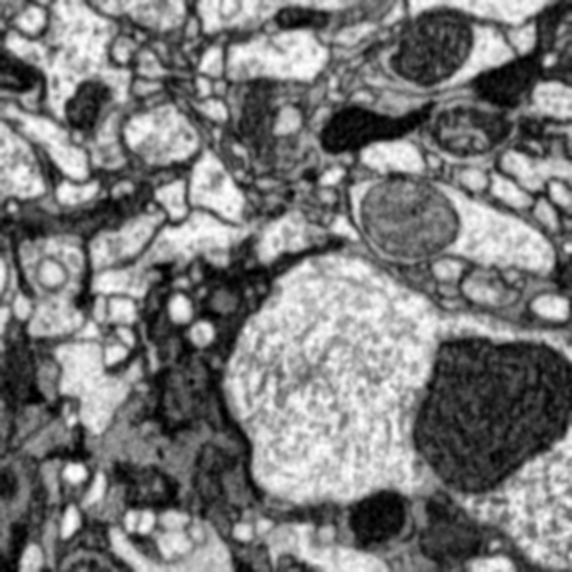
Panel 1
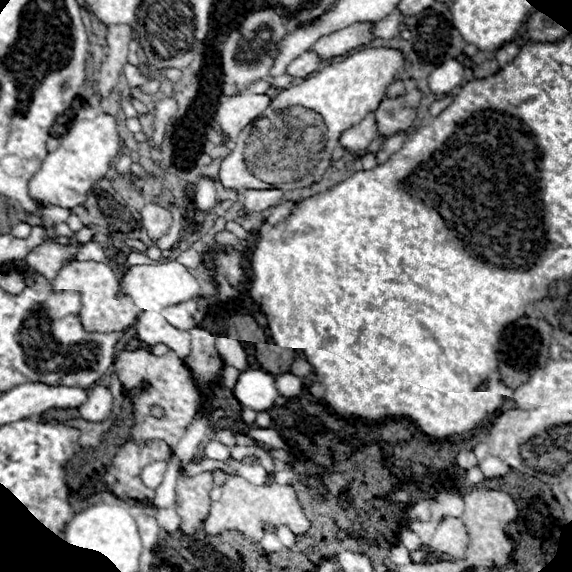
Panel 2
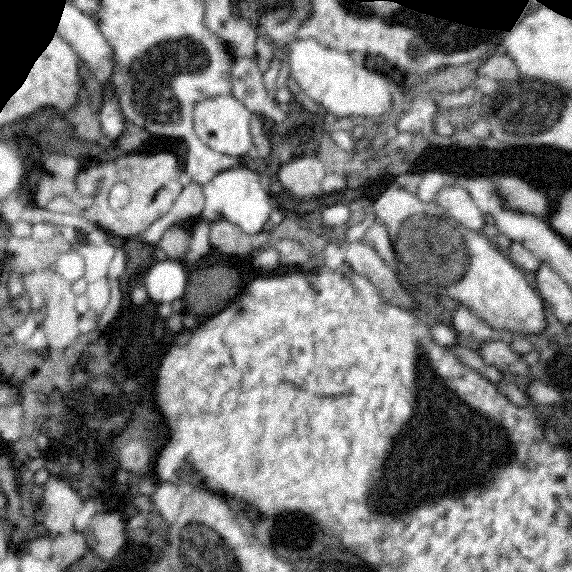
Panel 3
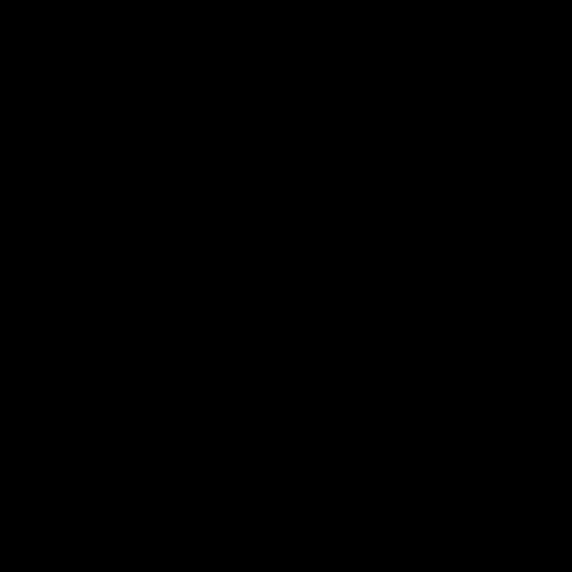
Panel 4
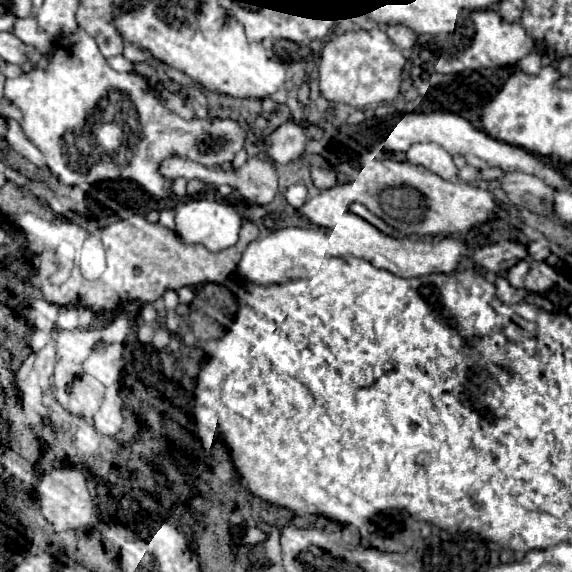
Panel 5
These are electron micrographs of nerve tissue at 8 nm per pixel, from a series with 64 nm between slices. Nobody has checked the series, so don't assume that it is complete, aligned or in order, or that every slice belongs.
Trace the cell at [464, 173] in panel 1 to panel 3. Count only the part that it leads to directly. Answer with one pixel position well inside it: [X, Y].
[525, 260]

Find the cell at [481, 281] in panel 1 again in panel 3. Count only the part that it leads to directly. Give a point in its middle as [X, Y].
[497, 355]

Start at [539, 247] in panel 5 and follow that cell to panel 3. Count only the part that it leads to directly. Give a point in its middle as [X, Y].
[520, 345]

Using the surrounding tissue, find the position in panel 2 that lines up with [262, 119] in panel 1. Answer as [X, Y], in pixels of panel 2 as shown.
[122, 204]

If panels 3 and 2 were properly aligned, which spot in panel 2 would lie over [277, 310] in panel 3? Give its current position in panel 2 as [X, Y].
[280, 281]

